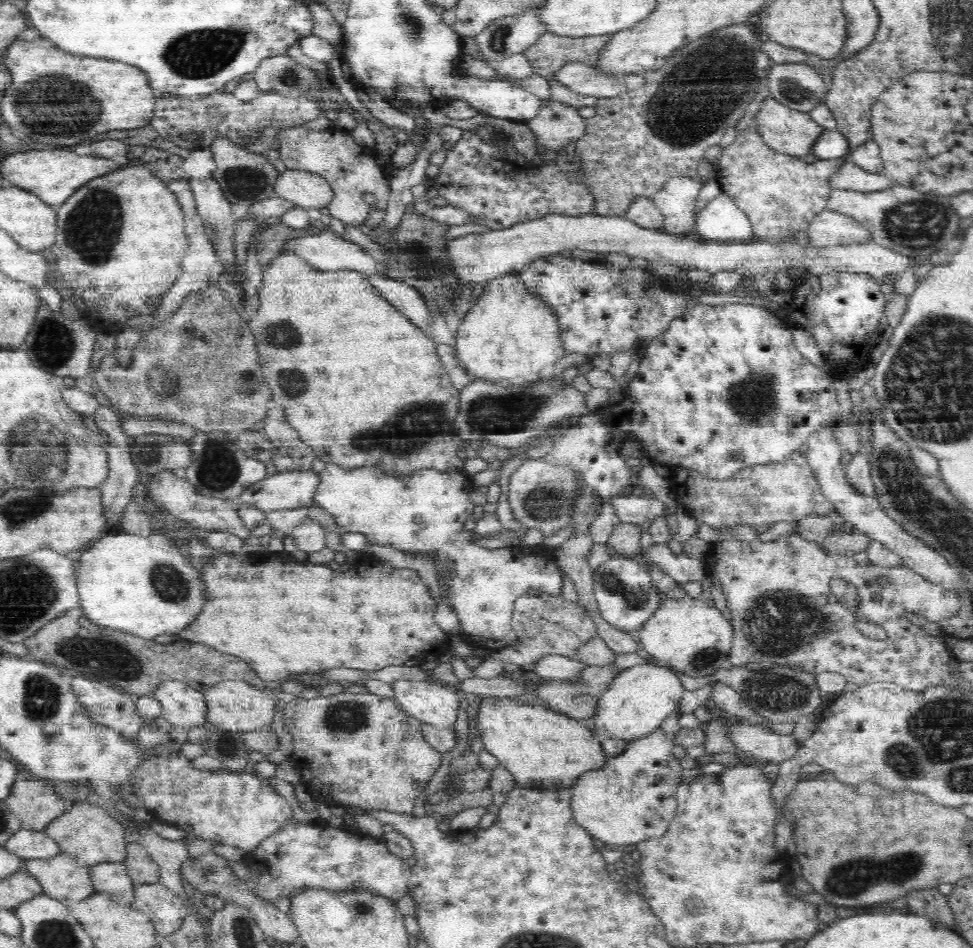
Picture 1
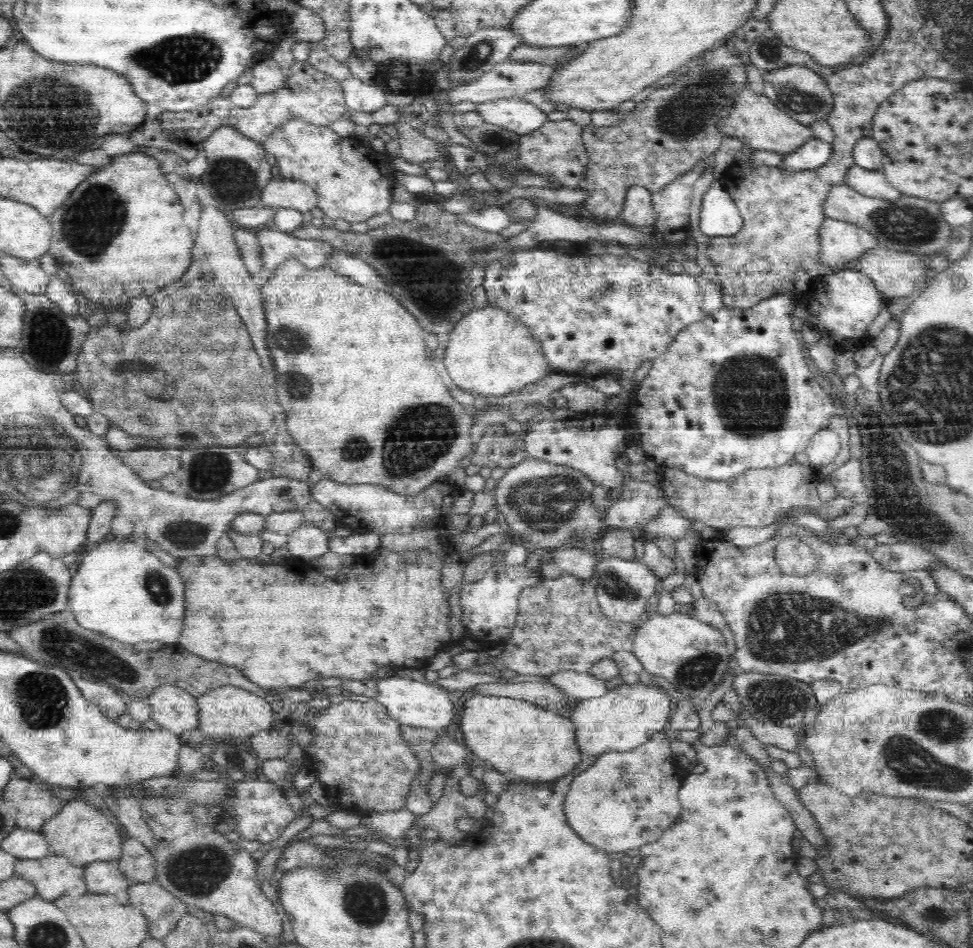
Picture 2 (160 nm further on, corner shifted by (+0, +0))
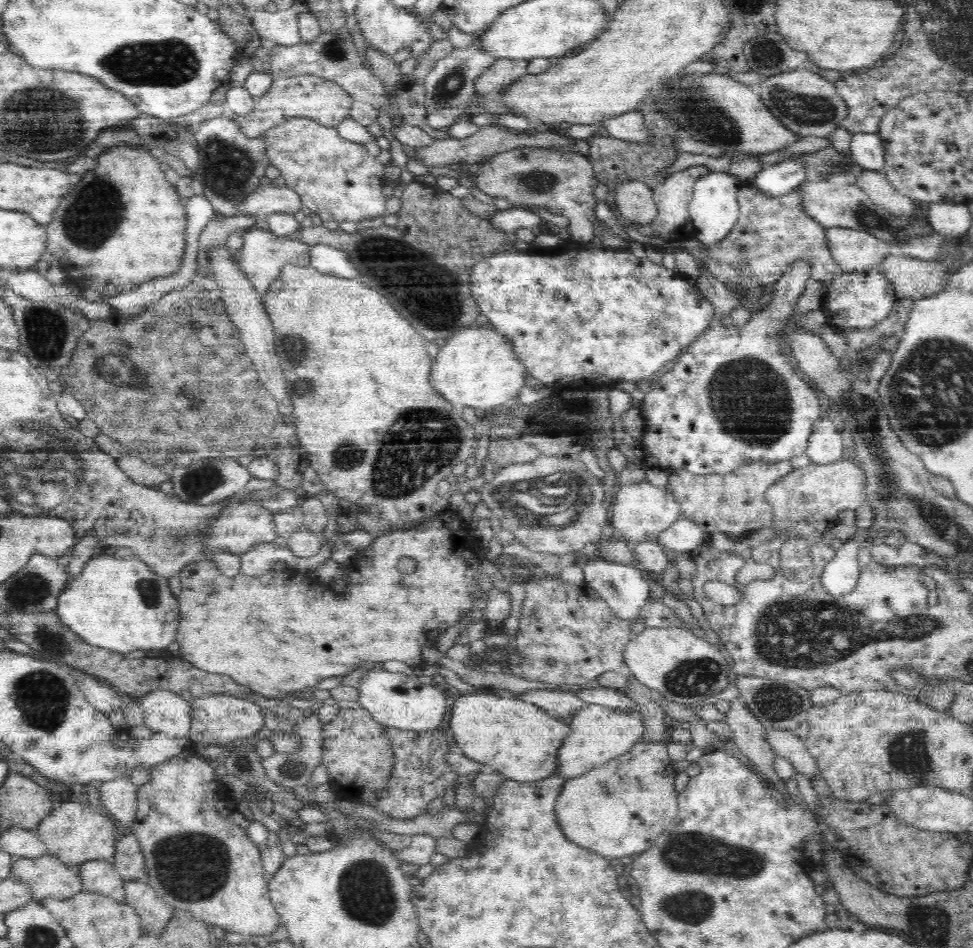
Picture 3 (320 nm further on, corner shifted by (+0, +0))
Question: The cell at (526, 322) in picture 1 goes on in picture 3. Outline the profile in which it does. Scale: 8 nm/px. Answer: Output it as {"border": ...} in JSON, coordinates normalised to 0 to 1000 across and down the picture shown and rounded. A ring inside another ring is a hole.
{"border":[[[504,342],[498,344],[482,345],[469,350],[457,363],[451,368],[450,378],[444,384],[444,397],[442,397],[442,407],[452,414],[462,426],[473,426],[490,432],[492,437],[497,437],[495,432],[504,432],[508,428],[518,426],[520,422],[531,420],[535,409],[540,407],[542,392],[535,380],[529,374],[527,363],[524,363],[520,355],[512,353]]]}

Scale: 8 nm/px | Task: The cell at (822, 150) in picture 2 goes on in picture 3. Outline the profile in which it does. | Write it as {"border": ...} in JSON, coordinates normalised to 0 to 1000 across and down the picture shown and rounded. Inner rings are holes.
{"border":[[[823,164],[803,172],[785,175],[774,188],[774,197],[790,207],[804,207],[830,190]]]}

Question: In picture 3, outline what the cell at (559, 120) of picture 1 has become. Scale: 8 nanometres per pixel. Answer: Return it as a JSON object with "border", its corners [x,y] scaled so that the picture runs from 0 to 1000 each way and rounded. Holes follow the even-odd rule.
{"border":[[[528,156],[514,162],[508,164],[501,170],[492,173],[493,179],[489,185],[488,193],[492,201],[502,205],[504,209],[518,209],[526,214],[526,217],[541,220],[541,217],[552,217],[565,224],[565,226],[575,226],[584,230],[585,243],[582,249],[589,253],[599,255],[606,259],[606,253],[613,245],[613,223],[610,219],[614,215],[610,210],[610,199],[615,196],[608,172],[603,166],[596,161],[578,160],[577,158],[561,158],[560,156]]]}

